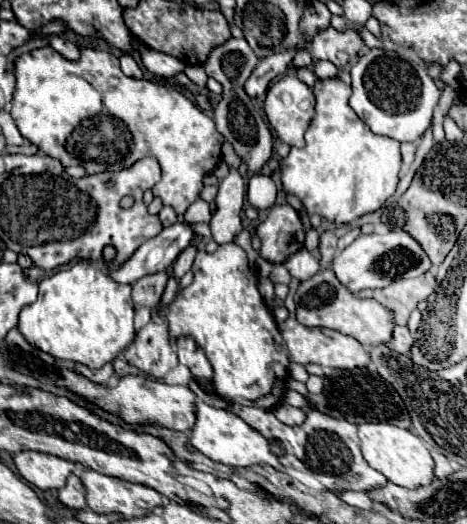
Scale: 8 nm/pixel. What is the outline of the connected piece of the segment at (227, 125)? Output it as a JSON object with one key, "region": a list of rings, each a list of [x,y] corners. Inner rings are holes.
{"region":[[[229,39],[223,45],[215,47],[203,69],[209,77],[213,77],[215,81],[221,83],[223,87],[223,95],[221,101],[215,107],[215,123],[217,123],[217,131],[235,147],[237,155],[247,163],[249,171],[257,173],[261,171],[261,167],[269,161],[271,151],[273,151],[273,135],[271,129],[267,127],[267,123],[263,121],[263,117],[259,115],[259,111],[253,107],[249,95],[243,91],[245,81],[249,79],[251,71],[255,69],[255,65],[259,63],[259,59],[255,57],[253,49],[247,45],[245,39]],[[271,147],[271,149],[269,149]]]}

